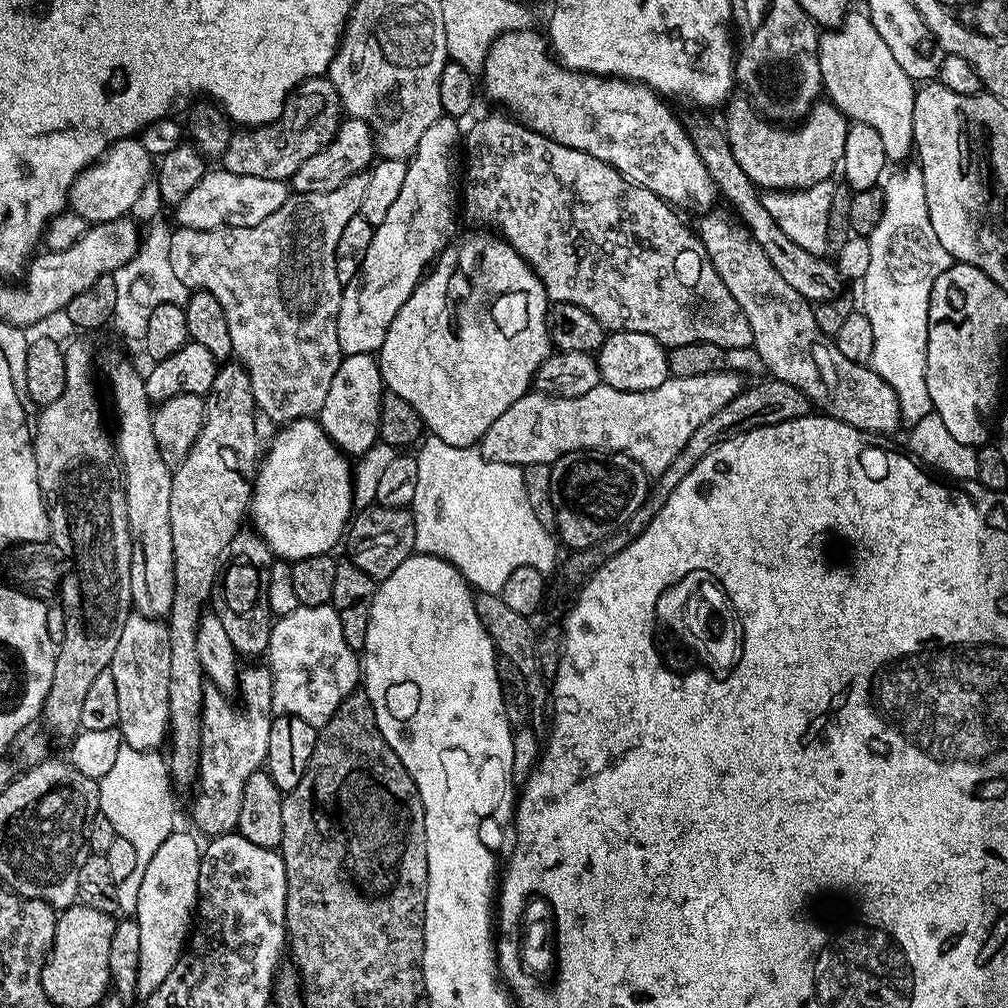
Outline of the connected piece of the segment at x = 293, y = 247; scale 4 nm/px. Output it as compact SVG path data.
M360 172L356 176L346 178L338 187L329 192L292 192L270 218L262 218L258 226L253 228L215 228L214 230L194 230L193 228L177 227L170 238L170 266L174 266L174 274L189 290L199 290L214 294L218 298L218 306L222 306L222 314L226 314L226 326L230 326L230 342L235 359L248 371L252 393L256 399L259 411L265 412L273 419L277 426L283 426L289 421L301 418L312 418L319 413L320 407L326 402L326 393L330 390L330 382L334 374L338 374L338 366L342 359L338 330L336 329L336 315L340 305L342 285L336 277L336 247L338 238L342 238L342 230L346 230L346 222L350 218L360 215L362 197L366 194L368 172Z

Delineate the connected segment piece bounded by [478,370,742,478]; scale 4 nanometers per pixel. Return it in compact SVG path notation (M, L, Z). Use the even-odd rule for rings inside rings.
M733 370L702 374L698 378L669 378L654 390L627 392L601 383L587 394L562 396L529 391L490 425L478 451L490 462L513 466L552 464L568 452L598 448L618 452L657 478L674 462L694 430L741 392L740 376Z

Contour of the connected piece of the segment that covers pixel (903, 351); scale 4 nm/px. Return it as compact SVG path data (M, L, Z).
M919 166L904 168L901 172L889 171L882 180L884 209L878 226L867 235L870 248L870 266L862 279L864 304L862 310L874 326L874 350L870 367L894 390L900 407L900 419L914 425L932 411L930 390L926 390L926 354L928 353L928 307L930 294L938 274L954 263L951 254L938 242L934 226L930 224L930 210L926 206L926 190Z

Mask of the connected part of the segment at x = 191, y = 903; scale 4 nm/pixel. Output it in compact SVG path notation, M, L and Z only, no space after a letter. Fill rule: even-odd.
M174 830L155 851L146 868L134 915L139 933L137 997L146 998L154 994L154 990L166 982L166 974L174 969L186 948L190 936L188 927L194 921L194 909L197 907L201 853L201 845L196 845L196 840L190 833Z

